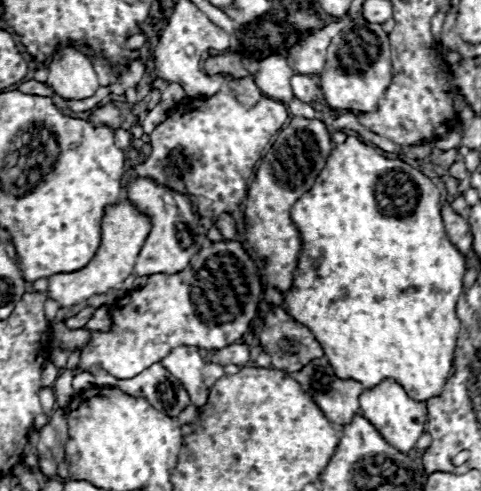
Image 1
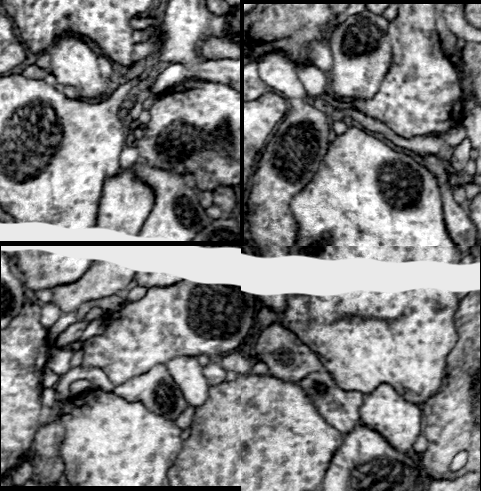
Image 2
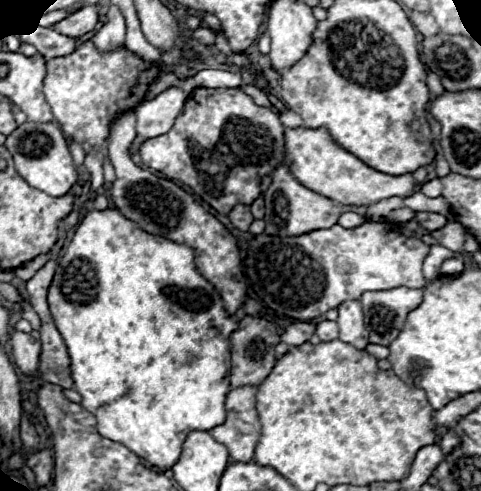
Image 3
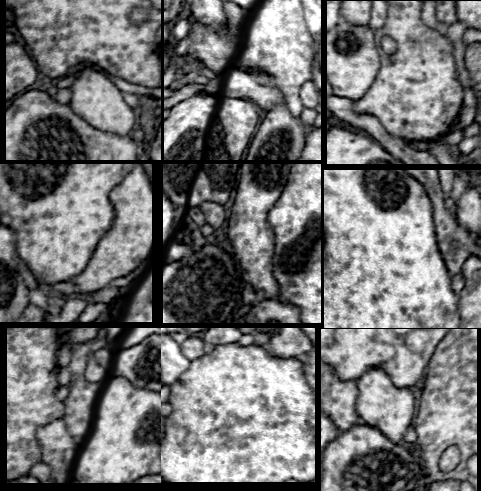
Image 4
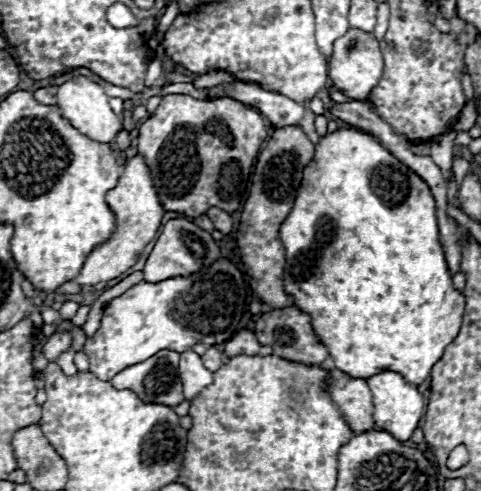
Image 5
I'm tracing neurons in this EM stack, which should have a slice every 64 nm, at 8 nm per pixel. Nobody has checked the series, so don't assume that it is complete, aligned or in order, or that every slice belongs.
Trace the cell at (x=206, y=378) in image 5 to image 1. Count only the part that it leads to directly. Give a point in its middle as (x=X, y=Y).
(x=184, y=363)

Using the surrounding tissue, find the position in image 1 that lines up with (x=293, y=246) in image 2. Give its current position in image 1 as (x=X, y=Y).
(x=294, y=264)

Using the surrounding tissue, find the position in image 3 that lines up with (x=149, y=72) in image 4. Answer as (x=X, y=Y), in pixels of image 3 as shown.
(x=235, y=40)

